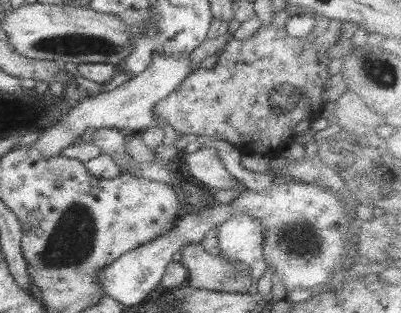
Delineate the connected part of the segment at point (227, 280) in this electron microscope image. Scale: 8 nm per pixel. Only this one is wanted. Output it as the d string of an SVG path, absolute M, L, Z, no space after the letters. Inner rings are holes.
M186 244L181 250L181 265L186 270L188 283L191 288L226 293L246 293L253 283L249 276L240 275L240 269L226 263L222 257L206 254L199 244Z

